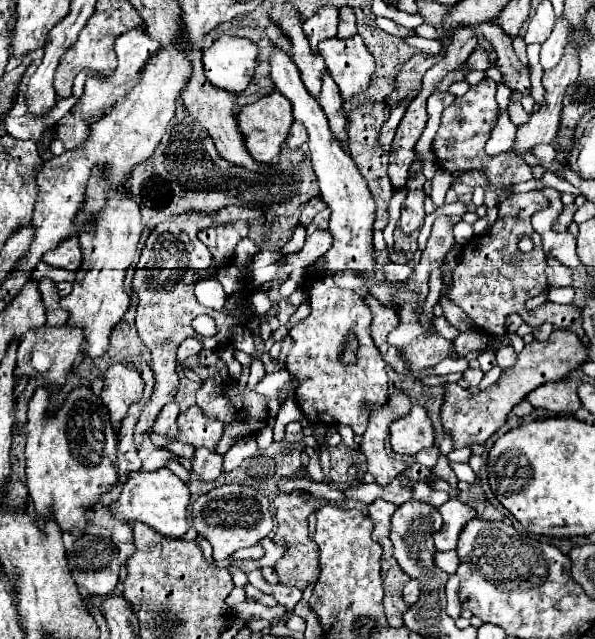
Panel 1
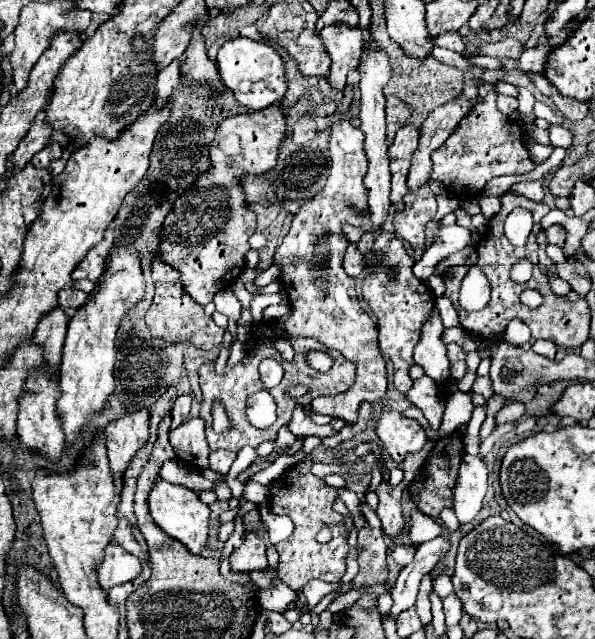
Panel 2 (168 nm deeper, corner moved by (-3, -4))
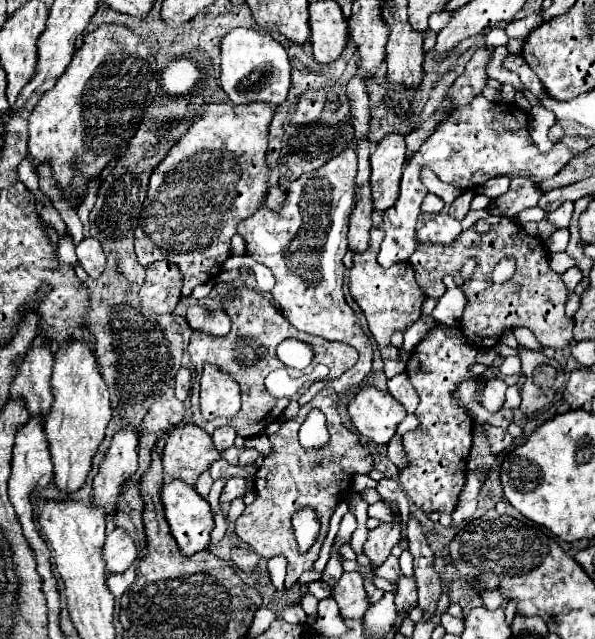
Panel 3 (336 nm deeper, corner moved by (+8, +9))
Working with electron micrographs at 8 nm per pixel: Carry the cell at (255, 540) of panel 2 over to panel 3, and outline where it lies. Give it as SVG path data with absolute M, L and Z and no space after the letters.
M233 549L231 553L231 561L239 571L245 573L253 573L259 565L259 555L255 551L243 551L243 549Z

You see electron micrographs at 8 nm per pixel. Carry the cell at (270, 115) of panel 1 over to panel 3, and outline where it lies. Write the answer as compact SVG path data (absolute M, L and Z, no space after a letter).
M267 103L207 105L201 119L197 119L189 131L177 139L161 165L151 173L147 199L141 211L141 225L137 225L135 233L137 261L147 269L157 259L173 259L185 277L183 297L189 297L197 285L207 283L221 273L239 221L251 217L265 201L269 179L267 133L271 119L273 107Z

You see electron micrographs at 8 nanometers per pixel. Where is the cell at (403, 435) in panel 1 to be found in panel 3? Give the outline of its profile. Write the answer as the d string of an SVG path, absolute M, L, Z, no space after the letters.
M361 387L347 403L353 427L371 441L385 445L395 435L397 425L405 419L403 405L377 387Z

